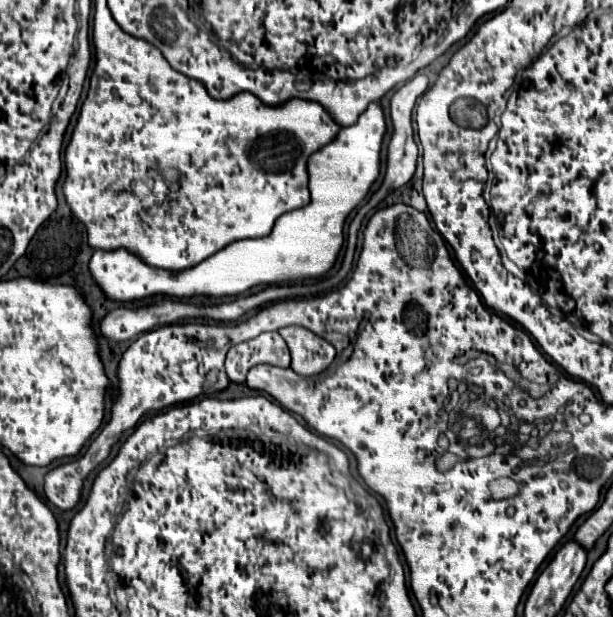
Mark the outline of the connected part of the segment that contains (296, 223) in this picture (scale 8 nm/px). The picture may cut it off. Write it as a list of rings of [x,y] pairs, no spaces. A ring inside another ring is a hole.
[[[379,103],[367,107],[357,123],[341,129],[331,143],[315,151],[307,161],[311,203],[281,215],[273,231],[261,239],[239,239],[201,261],[191,269],[177,273],[157,269],[141,261],[127,249],[95,251],[89,263],[93,279],[113,301],[139,301],[155,295],[165,297],[235,297],[257,285],[275,285],[283,281],[303,281],[327,273],[343,247],[343,225],[347,215],[365,199],[373,181],[379,177],[379,153],[385,135],[385,117]]]

